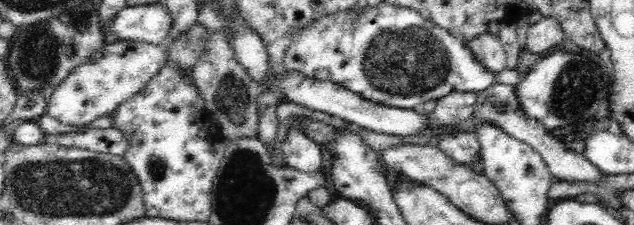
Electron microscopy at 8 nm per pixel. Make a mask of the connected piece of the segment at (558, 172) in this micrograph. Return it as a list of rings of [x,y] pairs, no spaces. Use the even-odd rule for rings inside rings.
[[[494,83],[490,88],[476,92],[476,104],[474,106],[474,119],[479,122],[490,122],[500,127],[506,134],[516,138],[521,142],[526,142],[536,153],[540,153],[544,162],[548,165],[552,176],[559,180],[580,180],[580,182],[596,182],[600,180],[603,172],[596,168],[586,157],[585,154],[576,154],[572,150],[564,148],[564,144],[546,132],[544,125],[525,115],[516,101],[516,91],[512,85]]]

